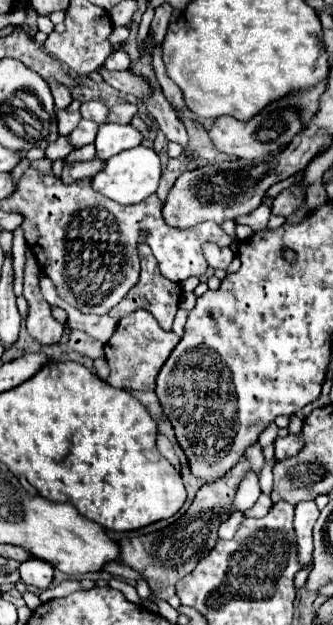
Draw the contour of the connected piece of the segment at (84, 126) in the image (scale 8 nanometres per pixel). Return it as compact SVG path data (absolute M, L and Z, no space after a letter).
M82 119L78 123L78 127L72 131L72 135L68 135L68 139L72 141L74 147L82 147L82 145L88 145L96 139L96 131L98 131L98 125L94 121Z

